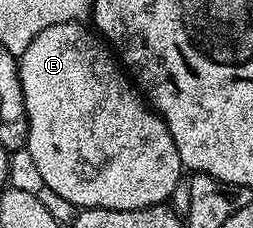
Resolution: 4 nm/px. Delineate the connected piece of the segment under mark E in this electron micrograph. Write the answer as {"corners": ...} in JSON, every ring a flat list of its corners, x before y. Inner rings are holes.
{"corners":[[82,22,62,23,61,25,49,25,49,29,41,29,33,41,29,41,29,49,25,49,18,56,19,80,21,81,21,93,27,110,27,141,25,152,31,158,39,179,59,199,72,203,75,209,85,207,100,207,101,209,145,209,158,203,166,204,170,200,174,187,179,179,184,178,185,168,177,145,165,125,165,121,149,106,146,98,133,86,132,80,125,74,124,68,117,62,116,56,109,50,108,44,90,26]]}

